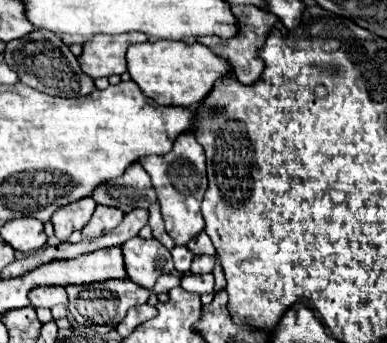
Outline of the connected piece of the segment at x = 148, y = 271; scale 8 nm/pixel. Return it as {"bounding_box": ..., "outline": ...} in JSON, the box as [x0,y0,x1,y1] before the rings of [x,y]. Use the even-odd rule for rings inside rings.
{"bounding_box":[122,236,174,290],"outline":[[[136,236],[126,244],[122,244],[122,252],[130,280],[134,280],[138,286],[146,290],[152,290],[152,286],[162,274],[174,272],[170,250],[164,248],[164,244],[160,244],[154,238],[144,240]]]}

